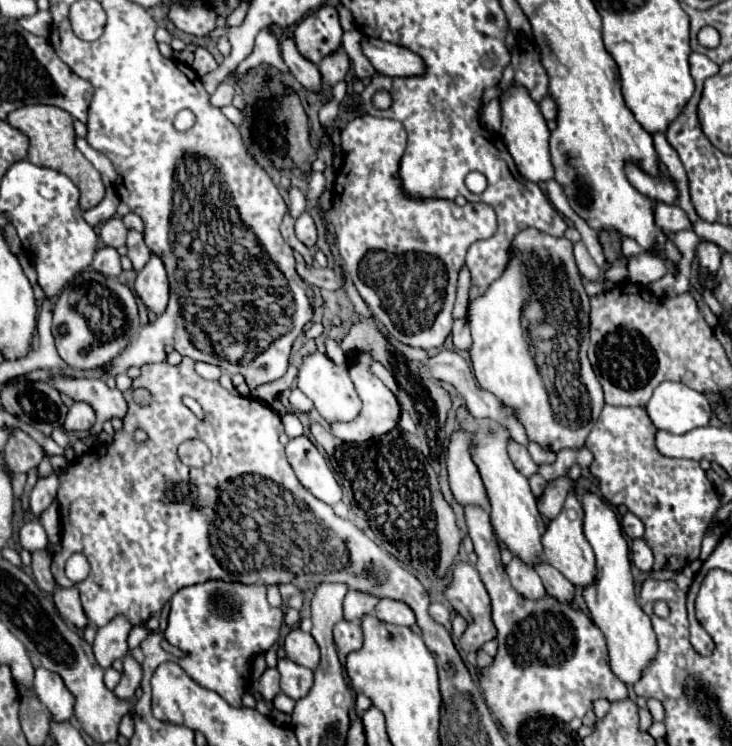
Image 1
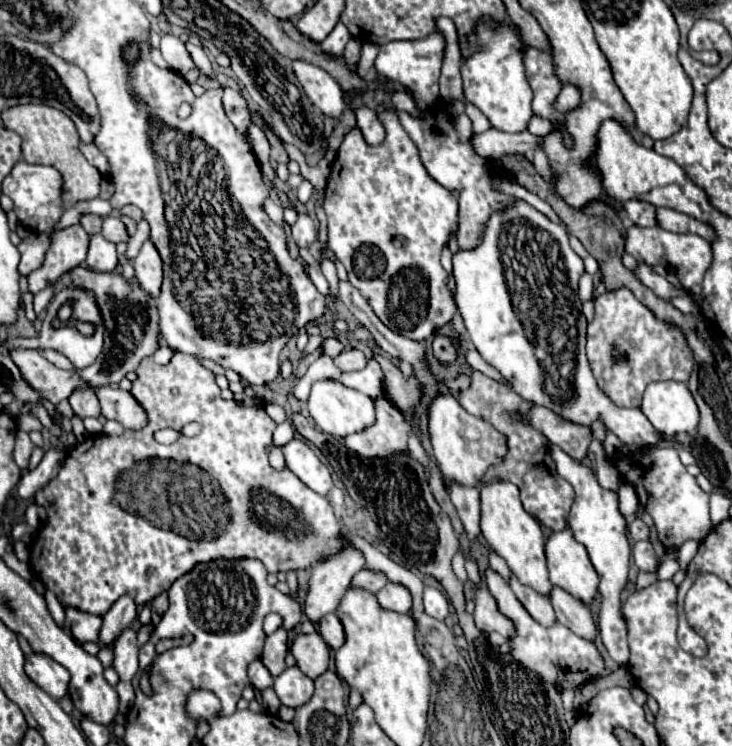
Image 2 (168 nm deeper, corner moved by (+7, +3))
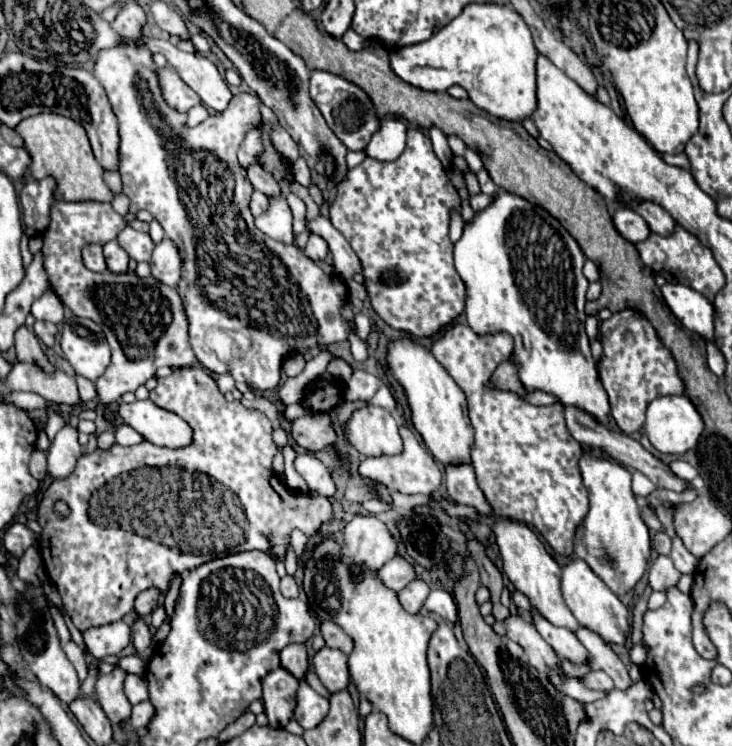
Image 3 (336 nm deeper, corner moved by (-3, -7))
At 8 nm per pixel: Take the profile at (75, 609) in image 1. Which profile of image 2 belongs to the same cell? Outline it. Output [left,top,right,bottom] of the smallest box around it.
[66,607,102,645]

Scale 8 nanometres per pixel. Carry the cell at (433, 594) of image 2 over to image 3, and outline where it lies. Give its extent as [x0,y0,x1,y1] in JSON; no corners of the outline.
[424,589,458,623]

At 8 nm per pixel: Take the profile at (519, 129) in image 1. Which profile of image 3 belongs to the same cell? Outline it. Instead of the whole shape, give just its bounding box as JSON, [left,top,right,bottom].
[390,3,538,123]

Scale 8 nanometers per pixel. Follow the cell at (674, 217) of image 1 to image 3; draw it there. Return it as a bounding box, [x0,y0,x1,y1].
[612,207,652,243]

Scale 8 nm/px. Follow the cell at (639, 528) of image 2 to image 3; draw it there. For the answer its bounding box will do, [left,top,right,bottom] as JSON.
[652,533,672,555]

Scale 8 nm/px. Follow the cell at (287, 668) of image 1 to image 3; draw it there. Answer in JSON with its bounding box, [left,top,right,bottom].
[294,681,328,727]

